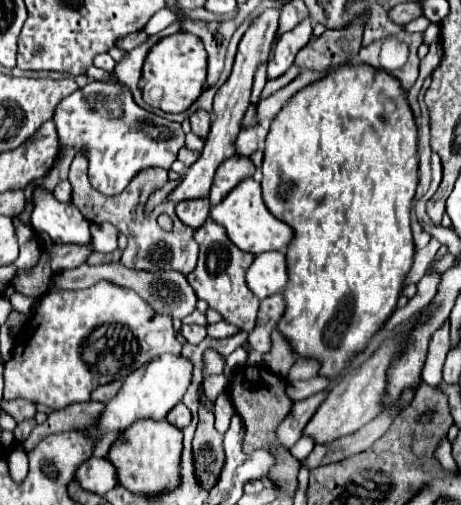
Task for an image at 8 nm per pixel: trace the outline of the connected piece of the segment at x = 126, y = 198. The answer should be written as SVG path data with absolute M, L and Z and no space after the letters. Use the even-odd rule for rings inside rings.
M76 154L70 166L70 184L72 184L72 204L82 212L82 216L90 222L110 222L118 228L118 232L128 236L128 246L122 254L122 266L126 268L134 268L134 270L146 270L146 272L170 272L176 270L180 274L190 274L192 268L196 266L196 258L198 258L198 244L194 242L194 230L180 224L174 206L172 204L160 204L152 210L152 222L146 222L144 216L144 202L148 200L148 196L158 188L164 186L168 182L168 172L164 168L144 168L140 170L132 182L128 184L128 188L122 194L116 196L104 196L100 192L96 192L88 180L86 174L88 168L88 158L84 154ZM166 212L174 226L170 232L162 230L156 222L156 218Z

